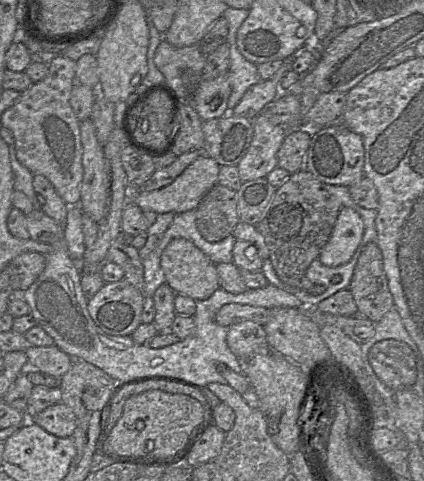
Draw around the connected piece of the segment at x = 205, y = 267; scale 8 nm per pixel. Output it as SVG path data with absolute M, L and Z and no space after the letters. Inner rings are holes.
M174 238L168 243L160 265L166 283L176 294L205 300L220 287L216 264L185 238Z

